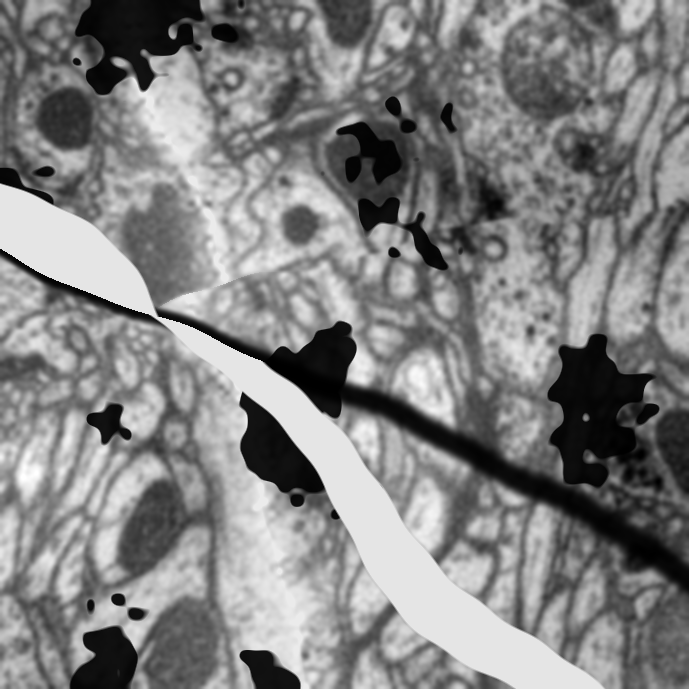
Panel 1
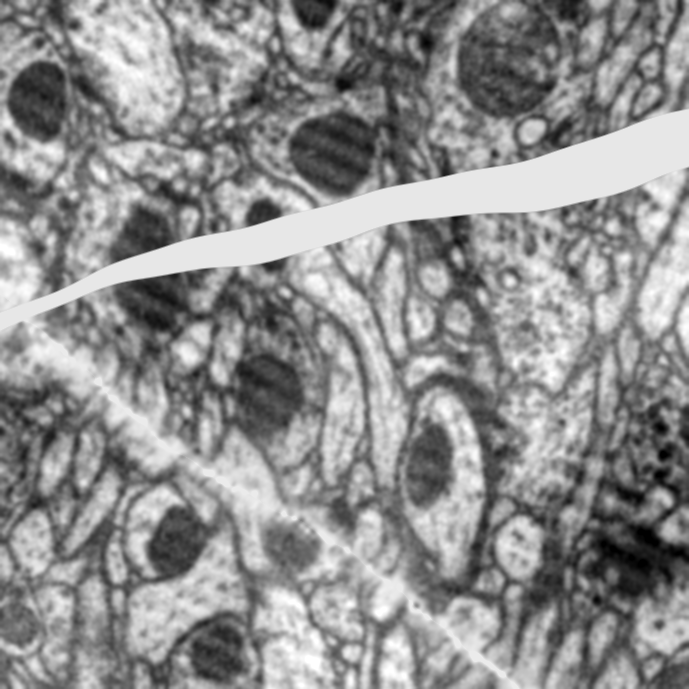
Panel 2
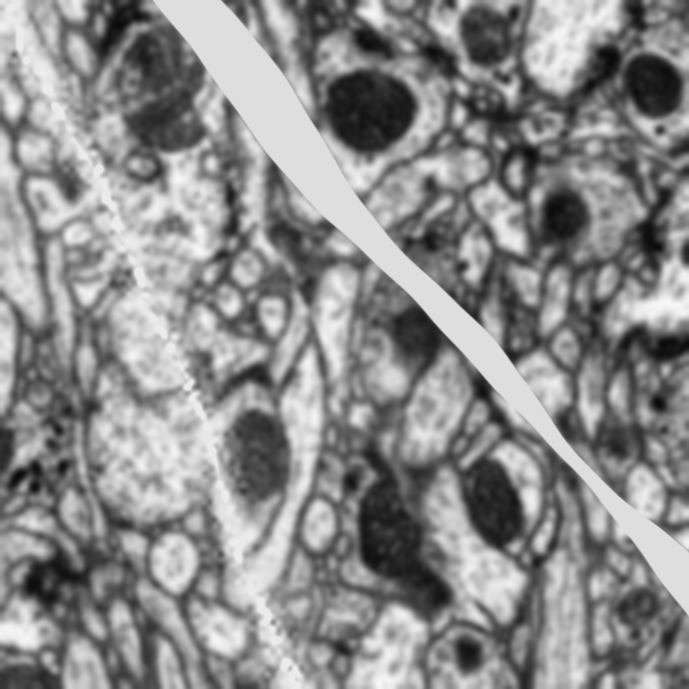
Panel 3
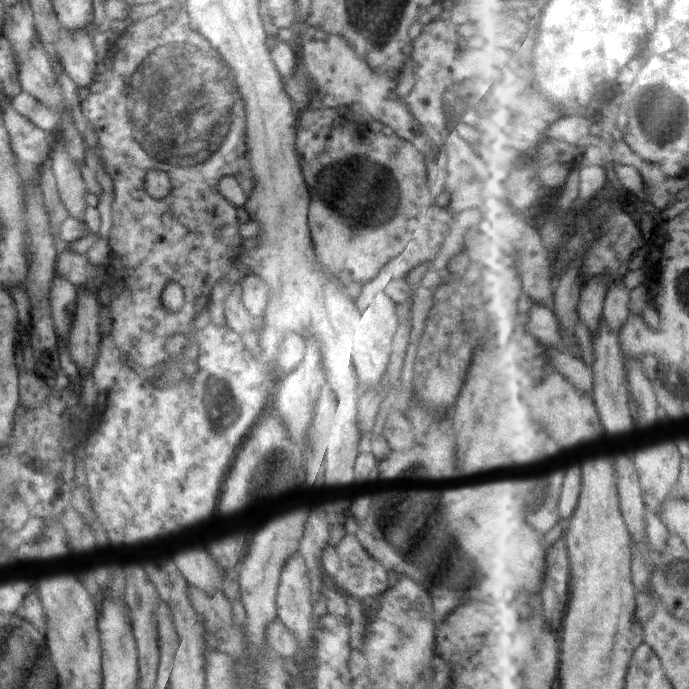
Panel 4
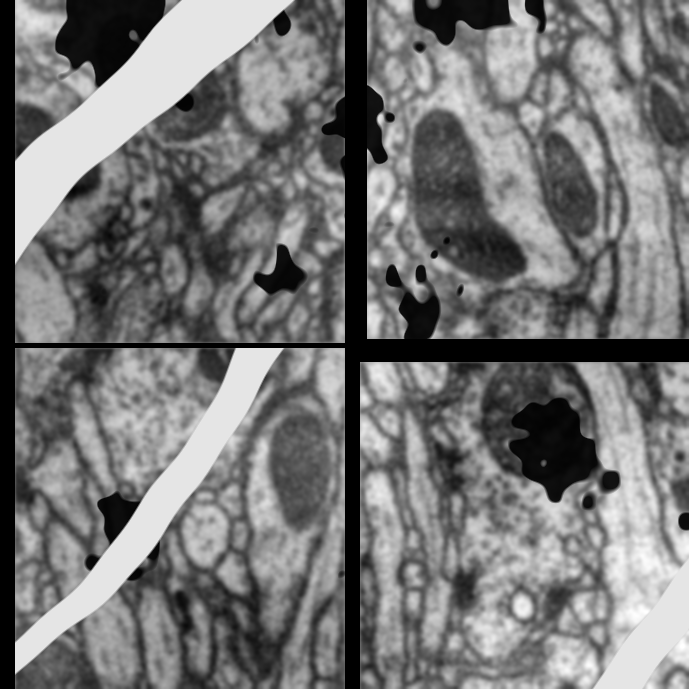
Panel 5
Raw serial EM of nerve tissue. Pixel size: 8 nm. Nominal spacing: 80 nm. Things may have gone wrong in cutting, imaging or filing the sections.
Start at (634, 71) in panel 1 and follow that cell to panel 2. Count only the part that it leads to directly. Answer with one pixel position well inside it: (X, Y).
(593, 35)

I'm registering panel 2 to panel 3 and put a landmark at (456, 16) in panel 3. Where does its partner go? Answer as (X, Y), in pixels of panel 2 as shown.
(244, 51)

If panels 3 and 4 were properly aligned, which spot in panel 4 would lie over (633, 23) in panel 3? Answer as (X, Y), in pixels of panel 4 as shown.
(640, 51)

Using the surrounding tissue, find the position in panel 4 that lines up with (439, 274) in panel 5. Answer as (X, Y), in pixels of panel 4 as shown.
(406, 590)

